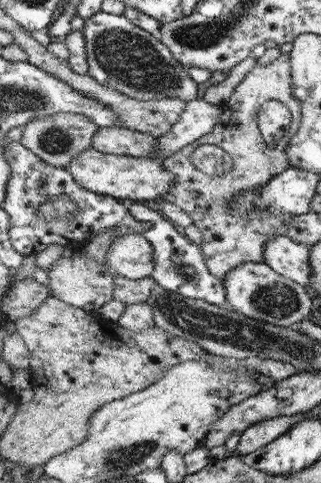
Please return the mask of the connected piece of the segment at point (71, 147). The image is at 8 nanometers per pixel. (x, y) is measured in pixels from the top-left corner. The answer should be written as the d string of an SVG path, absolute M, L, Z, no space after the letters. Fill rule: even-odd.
M60 113L46 117L35 118L32 122L21 127L20 143L31 150L36 158L48 164L66 168L74 157L92 147L93 138L100 127L84 114Z

